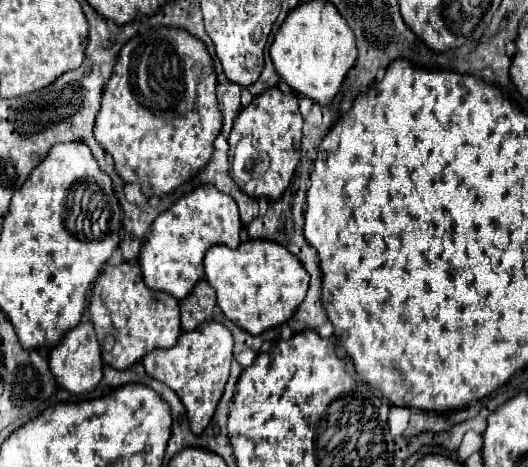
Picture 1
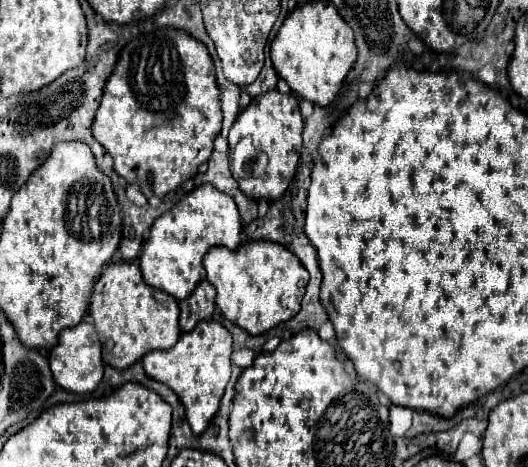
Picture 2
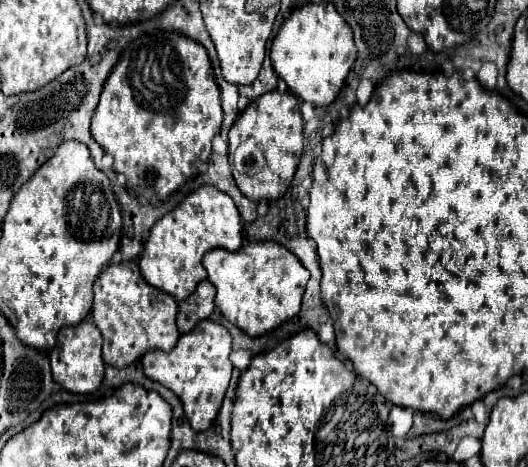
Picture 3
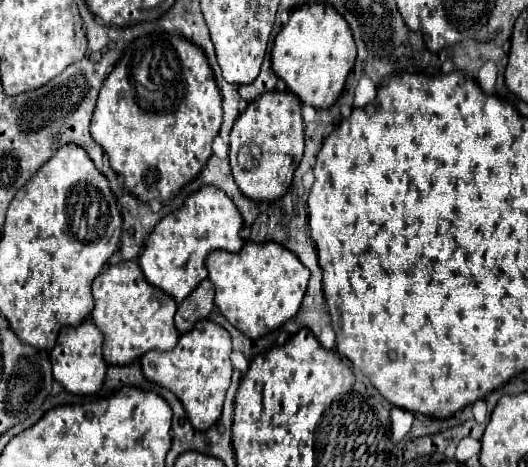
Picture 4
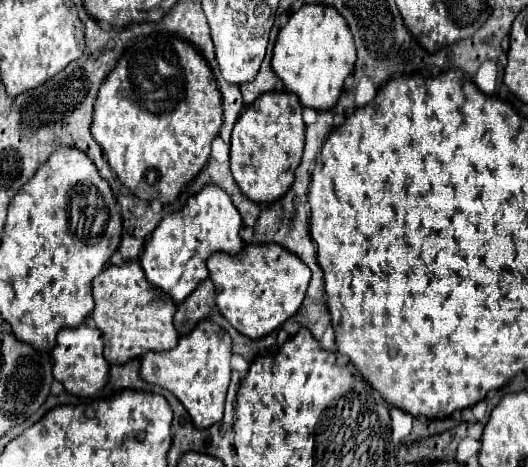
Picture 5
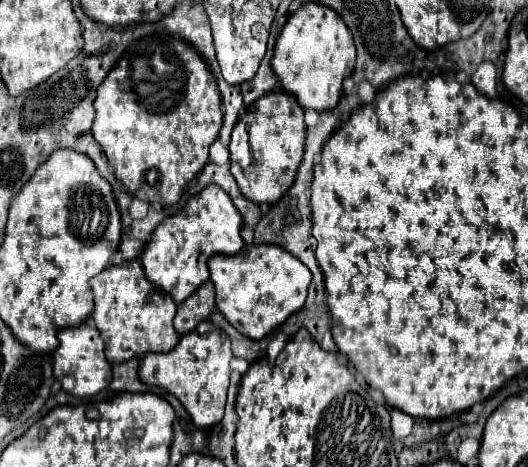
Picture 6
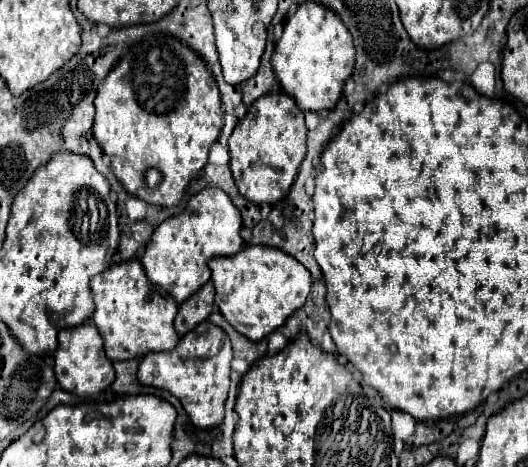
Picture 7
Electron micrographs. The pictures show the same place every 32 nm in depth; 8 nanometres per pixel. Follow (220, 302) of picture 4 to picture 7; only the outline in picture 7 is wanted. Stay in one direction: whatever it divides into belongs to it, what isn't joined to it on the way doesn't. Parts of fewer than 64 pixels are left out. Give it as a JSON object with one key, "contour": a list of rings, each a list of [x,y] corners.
{"contour":[[[244,246],[234,256],[218,256],[208,262],[216,288],[216,306],[222,316],[250,340],[262,340],[280,328],[288,316],[304,306],[310,292],[310,272],[298,260],[268,246]]]}

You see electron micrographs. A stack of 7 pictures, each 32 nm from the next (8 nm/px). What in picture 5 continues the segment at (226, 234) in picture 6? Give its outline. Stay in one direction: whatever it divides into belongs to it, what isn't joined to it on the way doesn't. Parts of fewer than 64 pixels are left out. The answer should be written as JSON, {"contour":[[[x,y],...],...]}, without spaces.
{"contour":[[[204,186],[198,194],[188,198],[182,210],[166,216],[152,232],[140,256],[140,266],[144,268],[146,280],[170,294],[174,302],[182,302],[202,280],[208,278],[206,260],[210,254],[238,254],[242,250],[244,240],[240,238],[240,228],[240,212],[236,212],[236,206],[228,200],[228,194],[220,192],[216,186]]]}

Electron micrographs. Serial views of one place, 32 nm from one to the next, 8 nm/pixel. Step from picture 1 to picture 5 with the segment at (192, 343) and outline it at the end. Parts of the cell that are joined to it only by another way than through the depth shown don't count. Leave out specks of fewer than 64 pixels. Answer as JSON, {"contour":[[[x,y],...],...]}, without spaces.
{"contour":[[[200,320],[196,328],[184,336],[176,348],[168,352],[148,352],[142,356],[140,376],[150,382],[170,390],[188,410],[196,428],[208,428],[222,420],[226,390],[230,384],[230,356],[232,346],[228,340],[228,332],[216,326],[210,320]]]}

